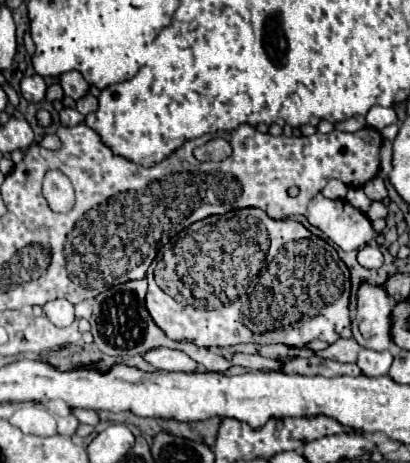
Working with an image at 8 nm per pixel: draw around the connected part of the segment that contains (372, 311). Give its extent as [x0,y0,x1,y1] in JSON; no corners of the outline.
[352,282,394,350]

